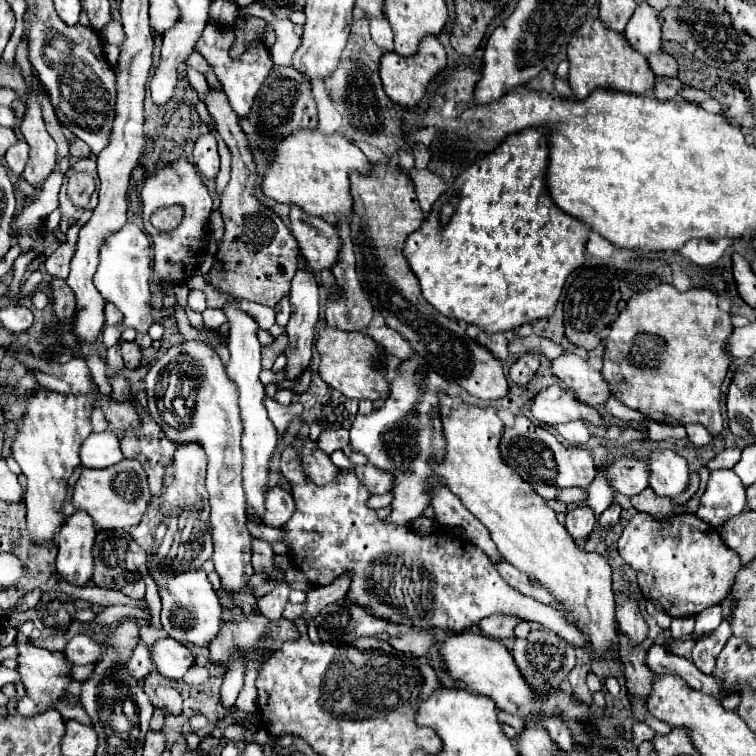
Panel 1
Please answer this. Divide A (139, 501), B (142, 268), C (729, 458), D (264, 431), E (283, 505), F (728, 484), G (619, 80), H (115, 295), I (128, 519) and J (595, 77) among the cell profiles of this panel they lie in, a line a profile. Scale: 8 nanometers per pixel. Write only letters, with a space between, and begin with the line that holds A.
A I
B H
C
D
E
F
G J

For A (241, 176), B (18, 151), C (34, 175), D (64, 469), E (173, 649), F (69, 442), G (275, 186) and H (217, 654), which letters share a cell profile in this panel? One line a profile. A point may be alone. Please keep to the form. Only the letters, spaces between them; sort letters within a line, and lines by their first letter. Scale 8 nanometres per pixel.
A
B
C
D F
E
G
H

